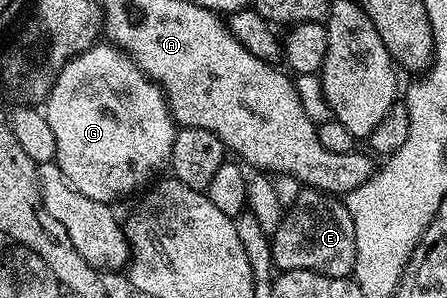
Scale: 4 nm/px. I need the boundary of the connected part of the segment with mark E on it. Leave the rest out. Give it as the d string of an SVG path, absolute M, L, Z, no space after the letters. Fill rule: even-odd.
M302 188L289 211L280 218L279 227L272 232L271 259L272 264L284 271L313 271L335 278L348 278L353 271L356 259L354 223L346 204L336 196L315 188Z

